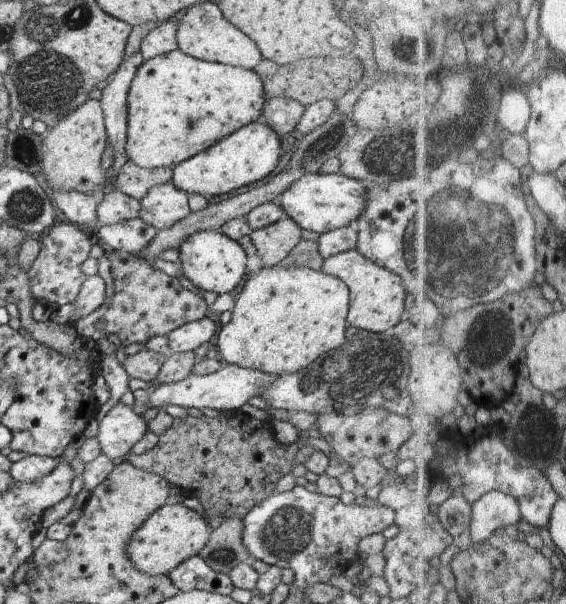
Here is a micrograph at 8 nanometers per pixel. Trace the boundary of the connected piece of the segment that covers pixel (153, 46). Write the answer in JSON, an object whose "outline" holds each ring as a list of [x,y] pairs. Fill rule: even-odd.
{"outline":[[[178,18],[161,22],[142,40],[140,52],[143,58],[147,60],[176,51],[179,48],[177,44],[178,28]]]}

